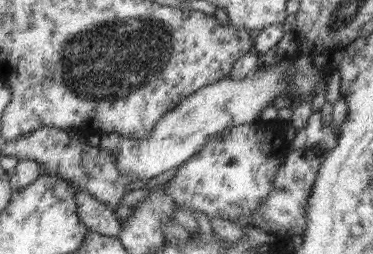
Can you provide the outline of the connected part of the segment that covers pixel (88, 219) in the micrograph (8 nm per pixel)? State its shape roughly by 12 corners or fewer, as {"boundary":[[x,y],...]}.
{"boundary":[[75,191],[79,221],[88,230],[117,237],[123,221],[114,209]]}

